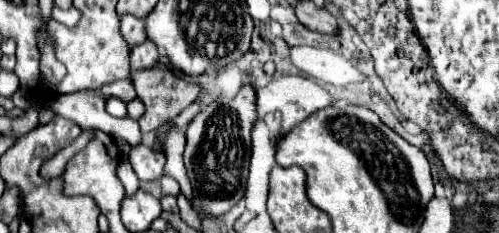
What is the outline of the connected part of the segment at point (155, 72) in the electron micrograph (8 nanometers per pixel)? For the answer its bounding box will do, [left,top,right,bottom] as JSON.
[129,66,199,132]

